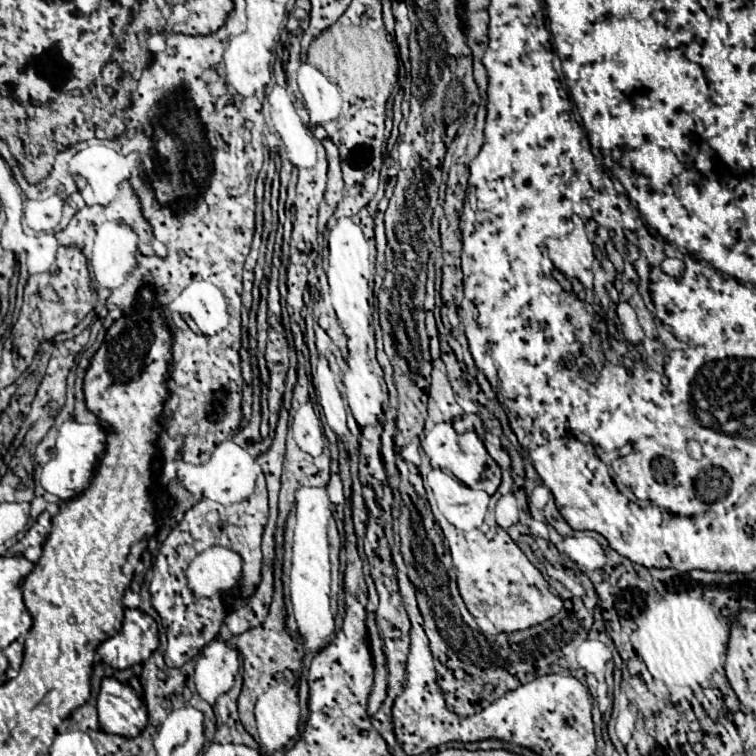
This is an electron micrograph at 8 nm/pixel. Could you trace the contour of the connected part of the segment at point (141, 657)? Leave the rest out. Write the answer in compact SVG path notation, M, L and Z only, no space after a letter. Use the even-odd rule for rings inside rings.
M125 609L123 629L115 637L103 641L97 653L101 661L113 669L127 669L147 661L157 645L157 623L139 609Z

